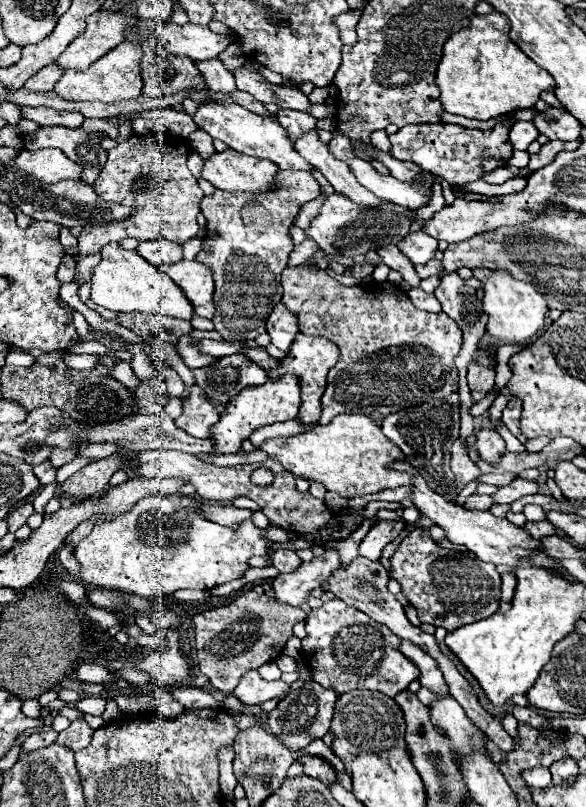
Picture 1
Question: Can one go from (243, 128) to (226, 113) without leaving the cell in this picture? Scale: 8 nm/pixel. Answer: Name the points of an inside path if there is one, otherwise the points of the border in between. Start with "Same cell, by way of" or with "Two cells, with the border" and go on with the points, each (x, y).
Same cell, by way of (236, 121)

